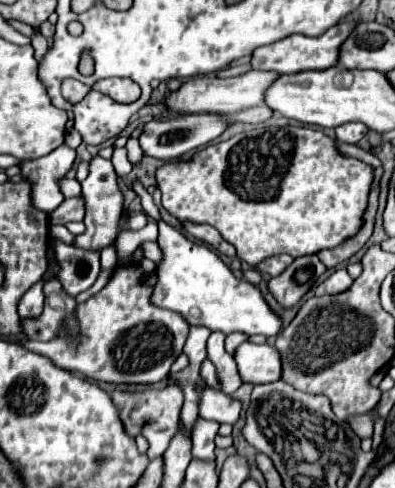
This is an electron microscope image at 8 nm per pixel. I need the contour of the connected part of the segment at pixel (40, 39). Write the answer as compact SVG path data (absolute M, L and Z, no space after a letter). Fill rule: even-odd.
M36 30L36 36L32 38L32 48L34 48L34 56L36 56L36 60L40 62L40 60L44 60L44 52L48 50L48 42L46 42L46 38Z

